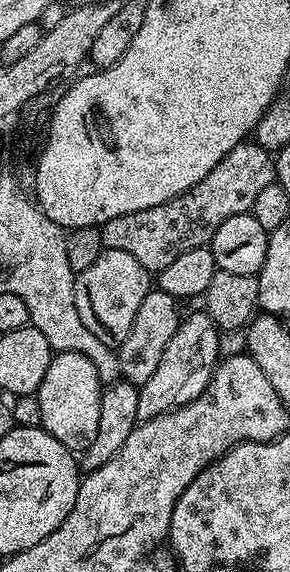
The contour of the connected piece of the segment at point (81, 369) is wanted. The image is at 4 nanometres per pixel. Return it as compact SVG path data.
M55 353L36 394L40 403L41 428L64 443L66 449L85 451L92 439L96 439L103 388L92 359L84 359L79 353Z

